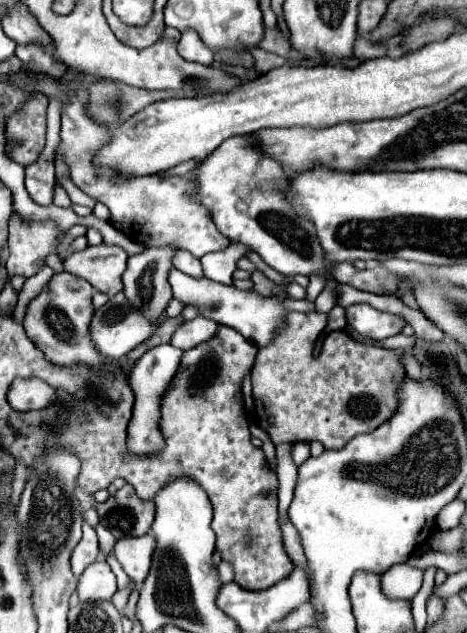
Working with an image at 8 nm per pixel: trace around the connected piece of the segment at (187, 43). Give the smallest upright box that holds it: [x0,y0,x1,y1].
[179,31,213,65]

